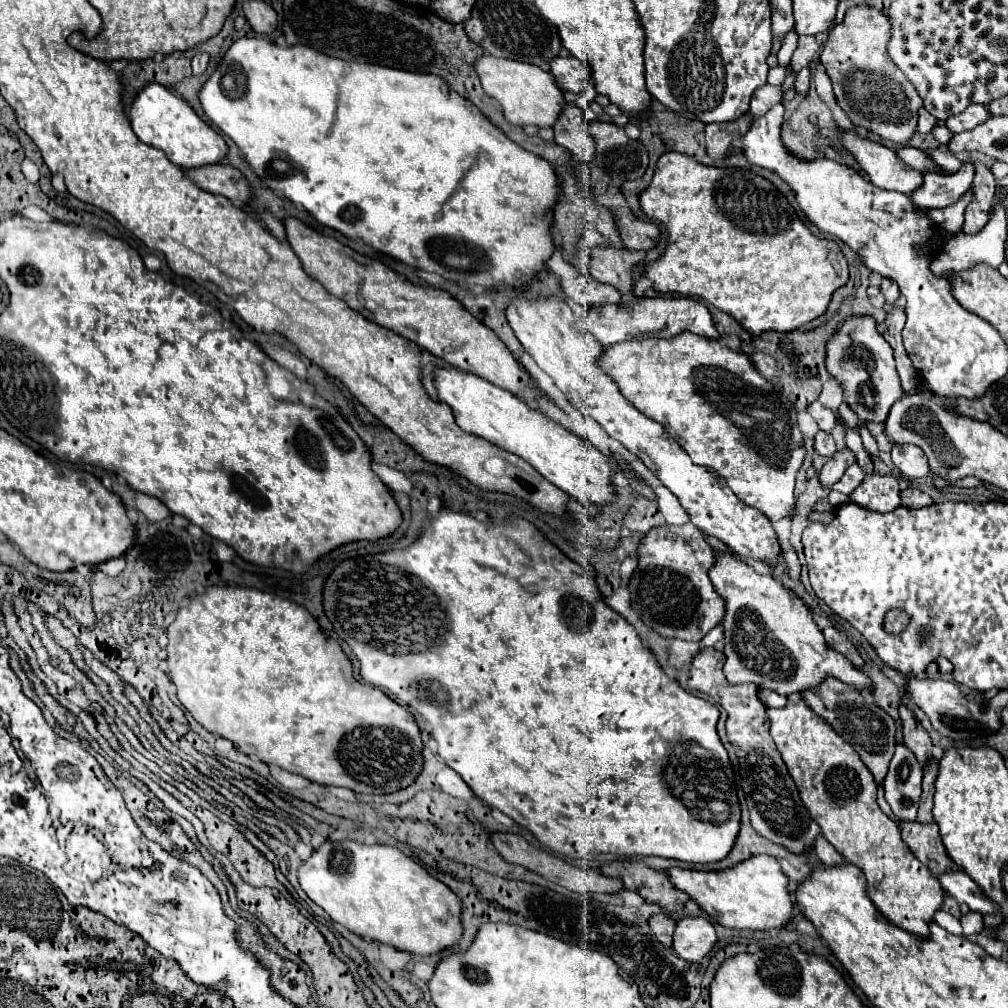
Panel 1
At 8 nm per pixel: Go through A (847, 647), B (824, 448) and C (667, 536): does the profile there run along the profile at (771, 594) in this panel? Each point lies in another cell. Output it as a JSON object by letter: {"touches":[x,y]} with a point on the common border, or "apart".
{"A":{"touches":[839,652]},"B":"apart","C":{"touches":[715,588]}}

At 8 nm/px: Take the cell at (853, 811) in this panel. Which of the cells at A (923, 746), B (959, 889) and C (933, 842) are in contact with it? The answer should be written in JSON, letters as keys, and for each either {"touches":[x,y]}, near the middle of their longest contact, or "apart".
{"A":"apart","B":{"touches":[941,885]},"C":{"touches":[914,853]}}

